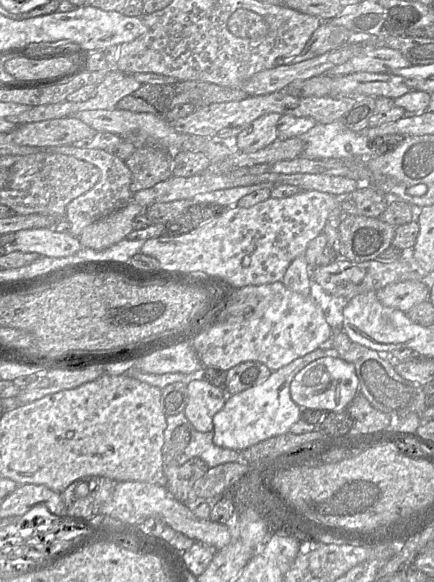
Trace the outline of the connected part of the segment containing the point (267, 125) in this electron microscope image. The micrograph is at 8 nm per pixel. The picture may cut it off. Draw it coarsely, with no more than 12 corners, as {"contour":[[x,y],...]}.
{"contour":[[267,113],[238,134],[238,151],[278,140],[279,113]]}

